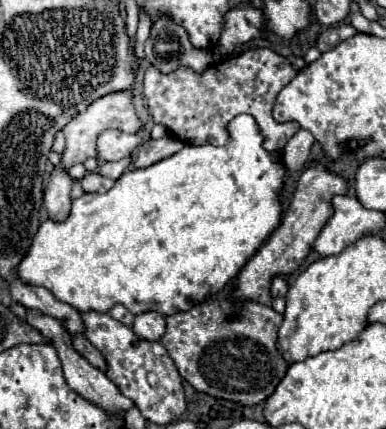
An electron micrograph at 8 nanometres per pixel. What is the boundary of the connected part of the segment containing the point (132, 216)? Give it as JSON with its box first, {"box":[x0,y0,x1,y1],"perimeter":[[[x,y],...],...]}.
{"box":[17,114,285,316],"perimeter":[[[247,114],[235,116],[229,124],[229,142],[225,146],[211,146],[211,144],[185,146],[181,152],[177,152],[171,158],[161,160],[149,168],[123,172],[123,176],[117,180],[117,184],[109,192],[103,192],[103,194],[87,192],[81,198],[71,200],[71,210],[69,210],[67,220],[63,220],[63,222],[57,222],[53,218],[41,220],[27,254],[23,256],[23,260],[17,266],[17,276],[21,278],[21,282],[25,282],[29,286],[47,288],[49,292],[53,292],[53,296],[57,300],[77,308],[79,312],[85,312],[85,310],[109,312],[115,304],[123,304],[131,314],[141,314],[147,310],[155,310],[163,316],[169,316],[175,312],[185,312],[185,310],[193,308],[195,304],[201,304],[201,302],[213,298],[215,294],[219,294],[241,272],[245,262],[261,248],[261,244],[269,238],[269,234],[279,226],[281,204],[275,198],[275,190],[279,186],[283,186],[283,178],[285,178],[285,166],[275,164],[271,160],[271,156],[263,150],[259,126],[253,120],[253,116],[247,116]]]}

